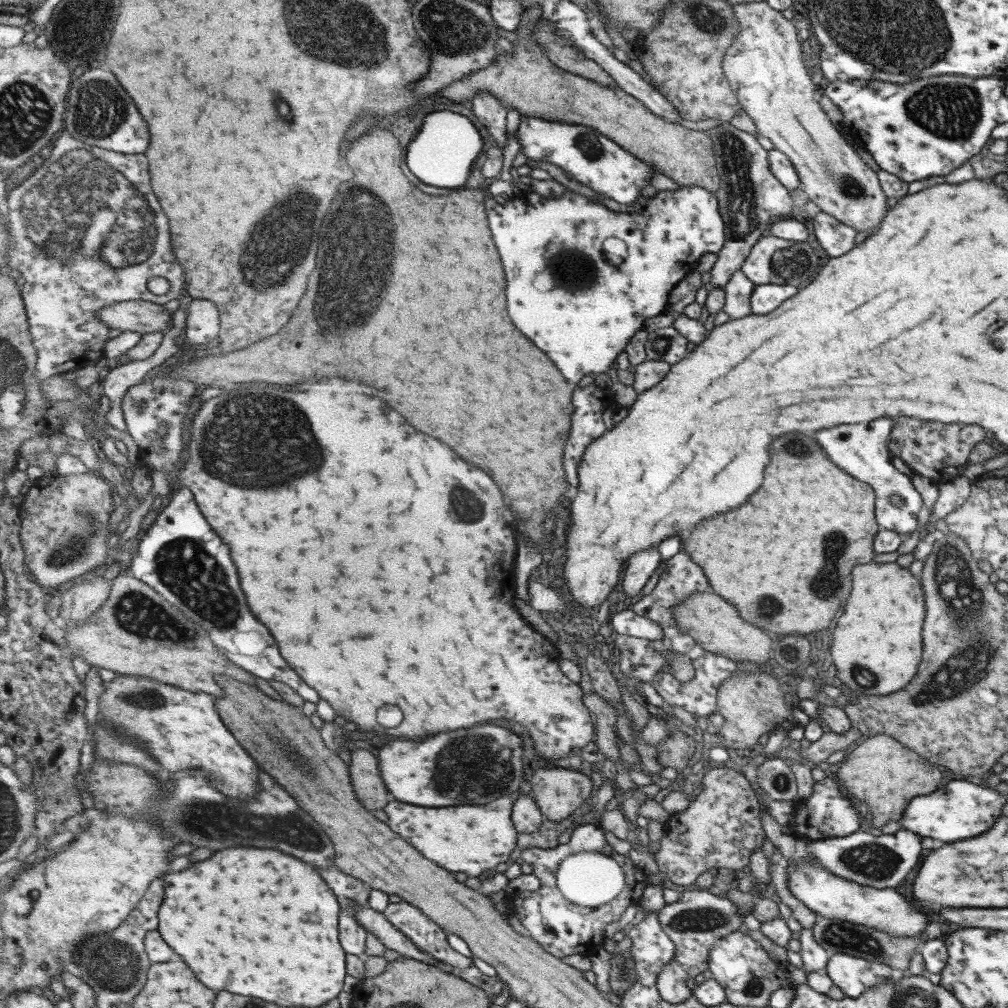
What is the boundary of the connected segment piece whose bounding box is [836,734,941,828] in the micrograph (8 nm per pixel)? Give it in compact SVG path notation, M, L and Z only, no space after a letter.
M886 734L872 735L853 745L846 754L846 760L836 771L837 782L853 800L867 802L871 824L877 828L889 820L899 820L905 804L913 796L929 794L941 782L941 772L927 760L917 758L909 747Z

